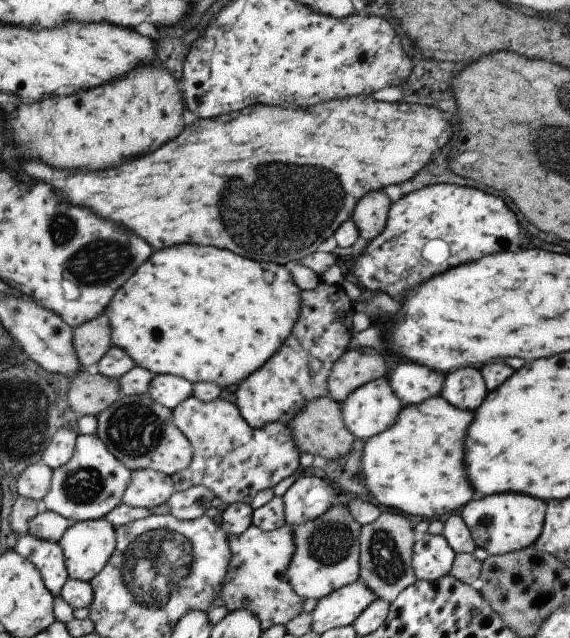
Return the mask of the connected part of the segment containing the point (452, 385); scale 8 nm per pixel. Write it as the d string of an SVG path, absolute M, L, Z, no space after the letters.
M457 368L445 374L439 396L456 408L474 410L484 400L486 388L476 368Z

